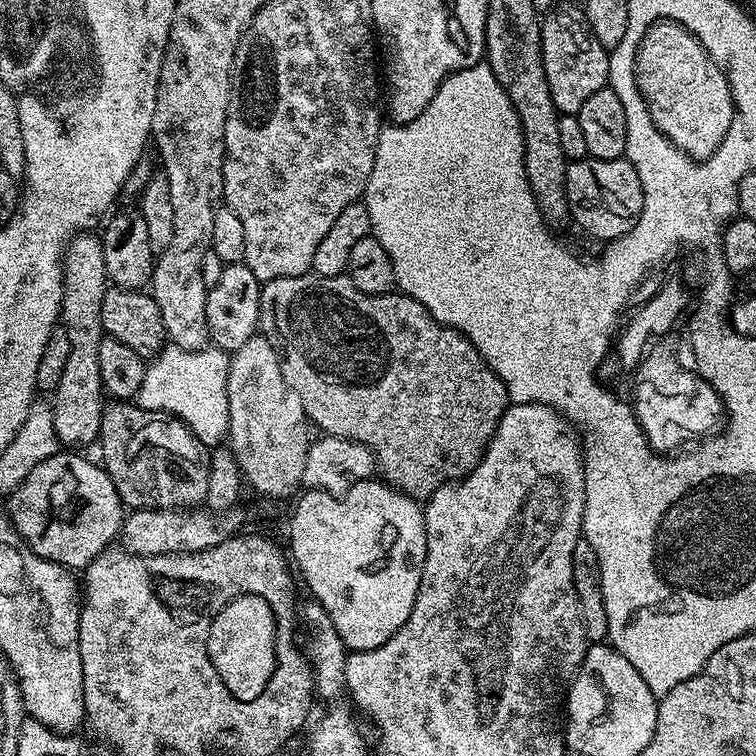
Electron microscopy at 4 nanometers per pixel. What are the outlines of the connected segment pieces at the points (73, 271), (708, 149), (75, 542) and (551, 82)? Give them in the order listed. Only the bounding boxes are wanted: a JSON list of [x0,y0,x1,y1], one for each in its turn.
[[50,235,109,446],[634,22,736,161],[6,450,126,570],[540,4,609,114]]

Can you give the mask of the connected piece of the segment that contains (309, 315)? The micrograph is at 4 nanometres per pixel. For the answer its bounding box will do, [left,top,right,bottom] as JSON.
[258,274,509,502]

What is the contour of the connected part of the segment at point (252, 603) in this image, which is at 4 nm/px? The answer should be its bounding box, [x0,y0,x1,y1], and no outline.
[210,598,272,698]

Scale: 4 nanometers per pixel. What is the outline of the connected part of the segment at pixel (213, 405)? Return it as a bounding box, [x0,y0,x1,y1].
[135,343,229,445]

